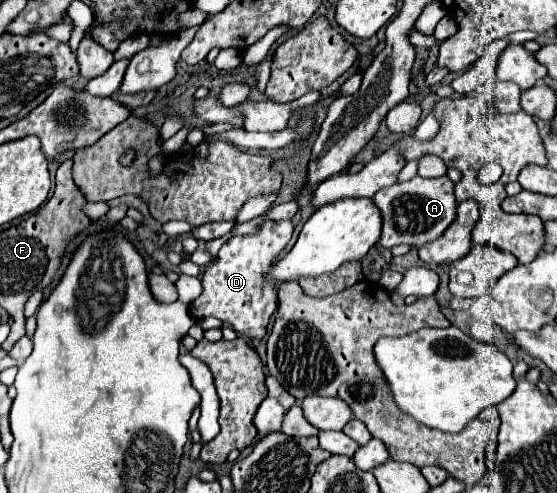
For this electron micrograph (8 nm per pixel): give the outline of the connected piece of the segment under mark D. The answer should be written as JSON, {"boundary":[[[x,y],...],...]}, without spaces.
{"boundary":[[[291,220],[263,222],[253,234],[237,234],[231,236],[217,256],[203,268],[201,284],[203,292],[189,304],[189,312],[195,320],[203,318],[219,318],[229,324],[235,332],[247,338],[263,338],[267,332],[267,324],[271,314],[277,308],[277,290],[275,286],[263,286],[261,274],[275,262],[275,256],[287,246],[293,234]]]}

